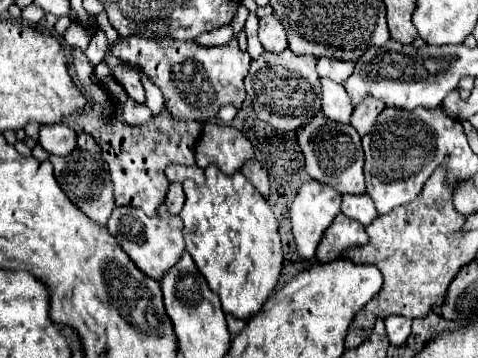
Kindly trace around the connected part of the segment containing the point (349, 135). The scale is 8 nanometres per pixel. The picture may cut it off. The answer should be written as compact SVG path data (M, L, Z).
M317 114L317 118L311 118L309 124L297 130L297 144L305 156L305 170L313 180L331 186L341 194L365 194L361 136L353 126L333 122L331 118Z

